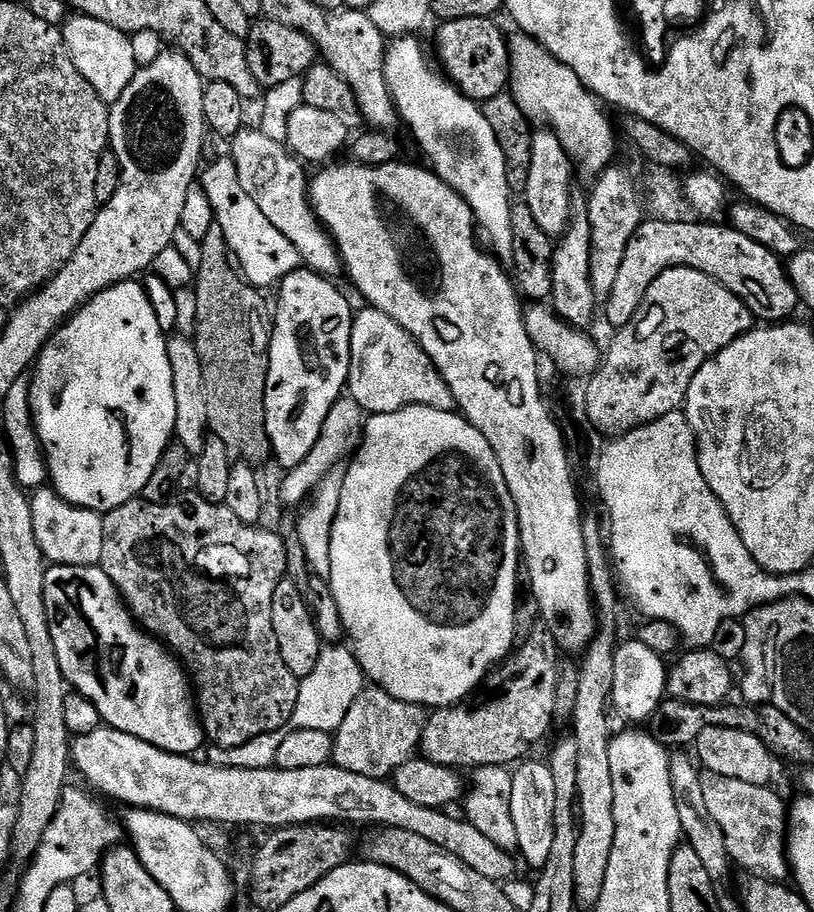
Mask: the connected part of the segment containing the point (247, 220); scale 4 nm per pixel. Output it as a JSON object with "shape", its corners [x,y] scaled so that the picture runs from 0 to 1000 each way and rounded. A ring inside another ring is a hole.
{"shape":[[[275,173],[254,184],[256,181],[249,185],[243,202],[244,205],[251,205],[251,215],[256,218],[262,235],[265,236],[264,249],[273,252],[279,275],[286,282],[297,281],[300,276],[329,276],[329,265],[337,265],[342,259],[345,259],[346,252],[335,248],[332,239],[327,239],[327,235],[317,230],[312,217],[307,217],[307,213],[297,208],[297,202],[292,200],[292,189],[284,174]]]}

